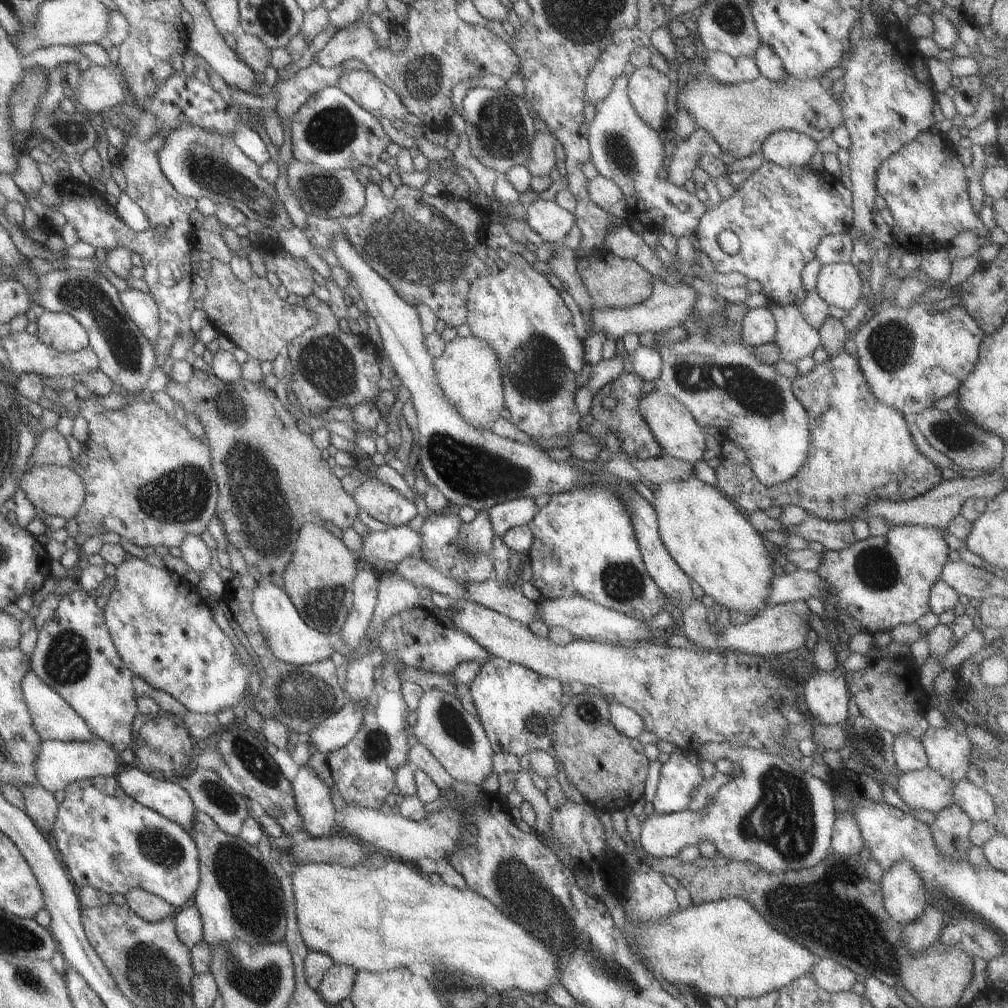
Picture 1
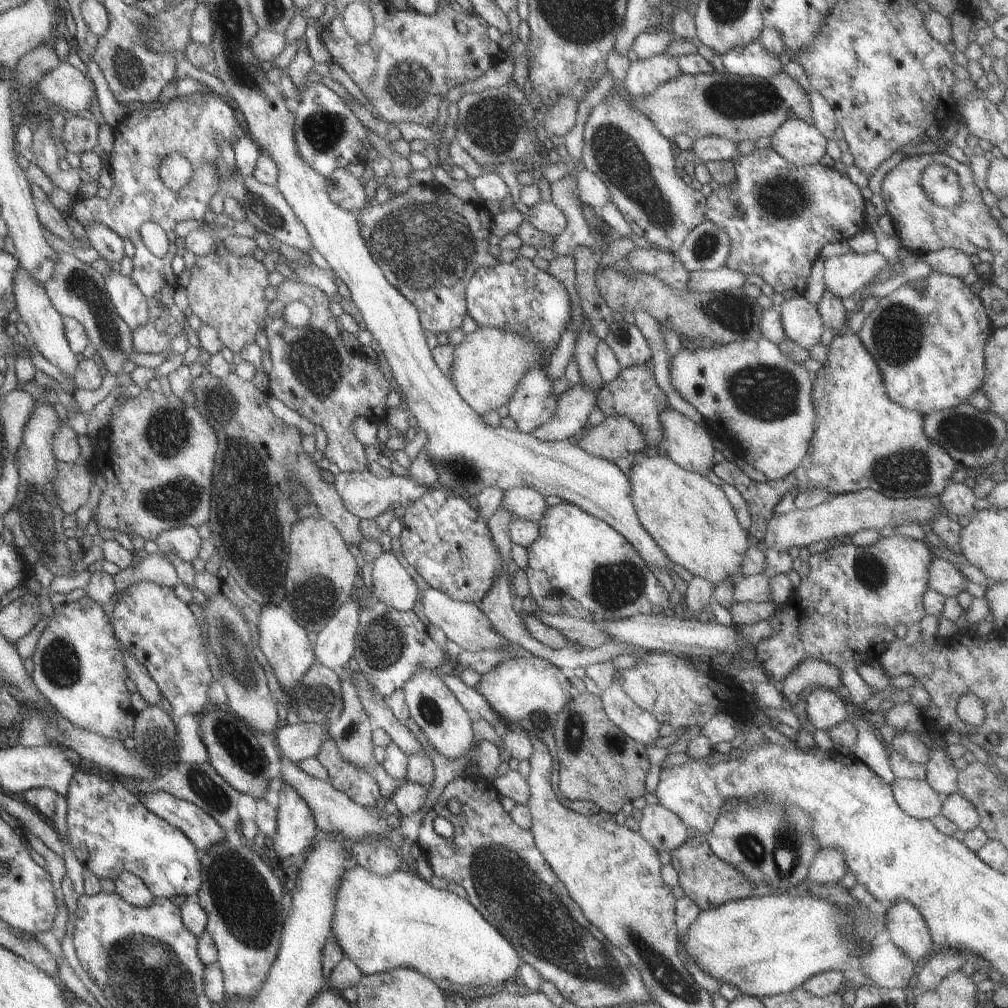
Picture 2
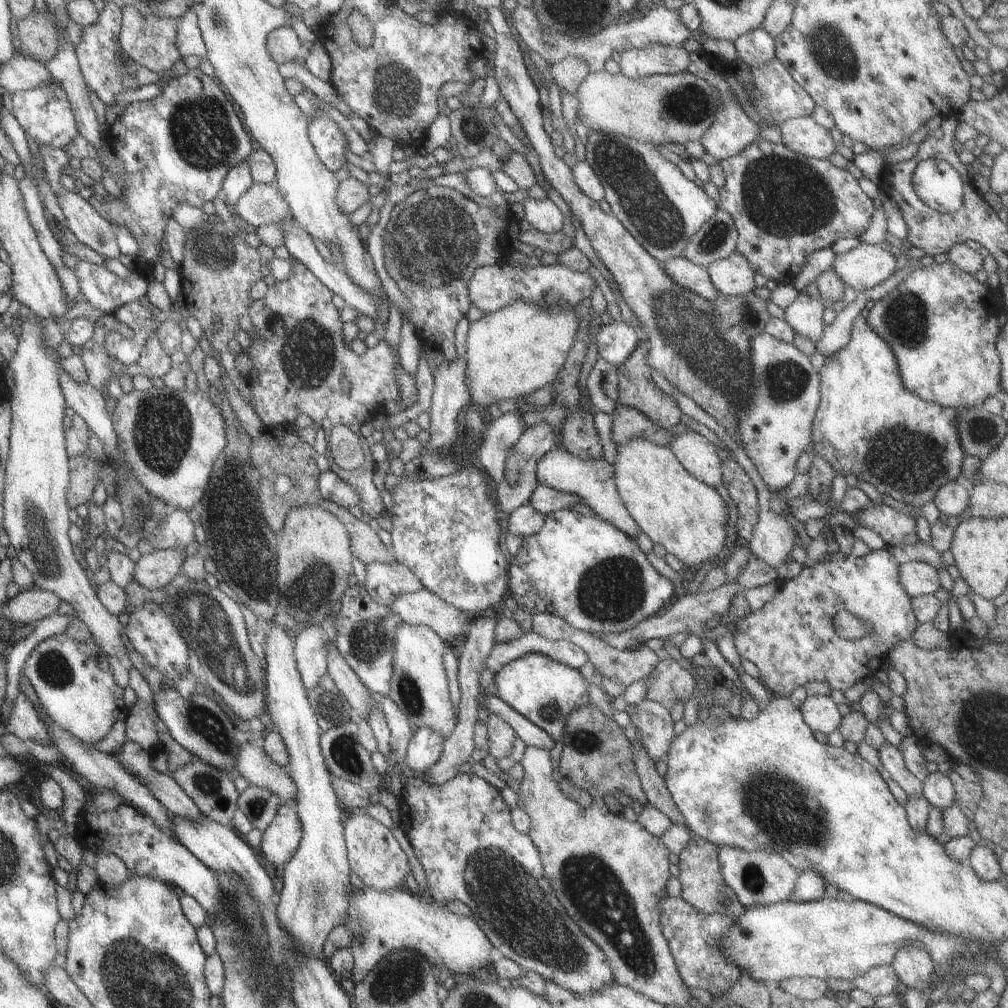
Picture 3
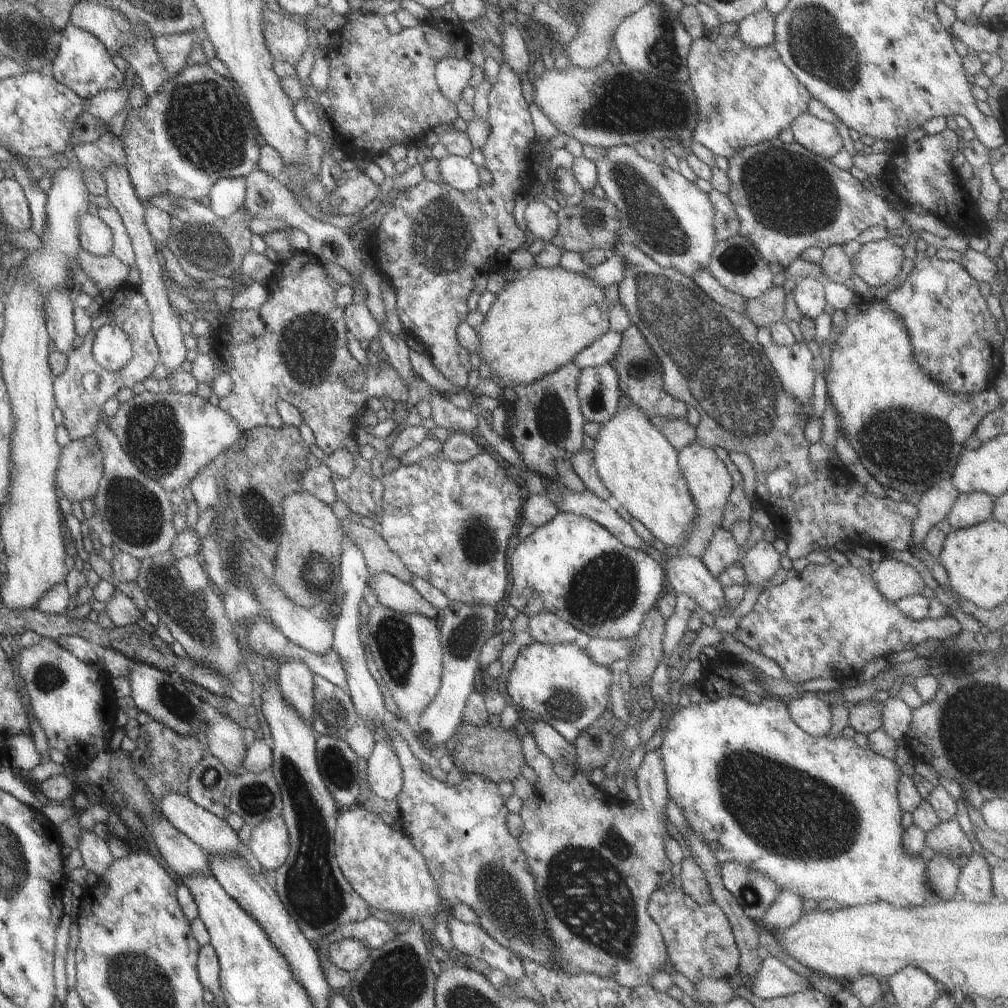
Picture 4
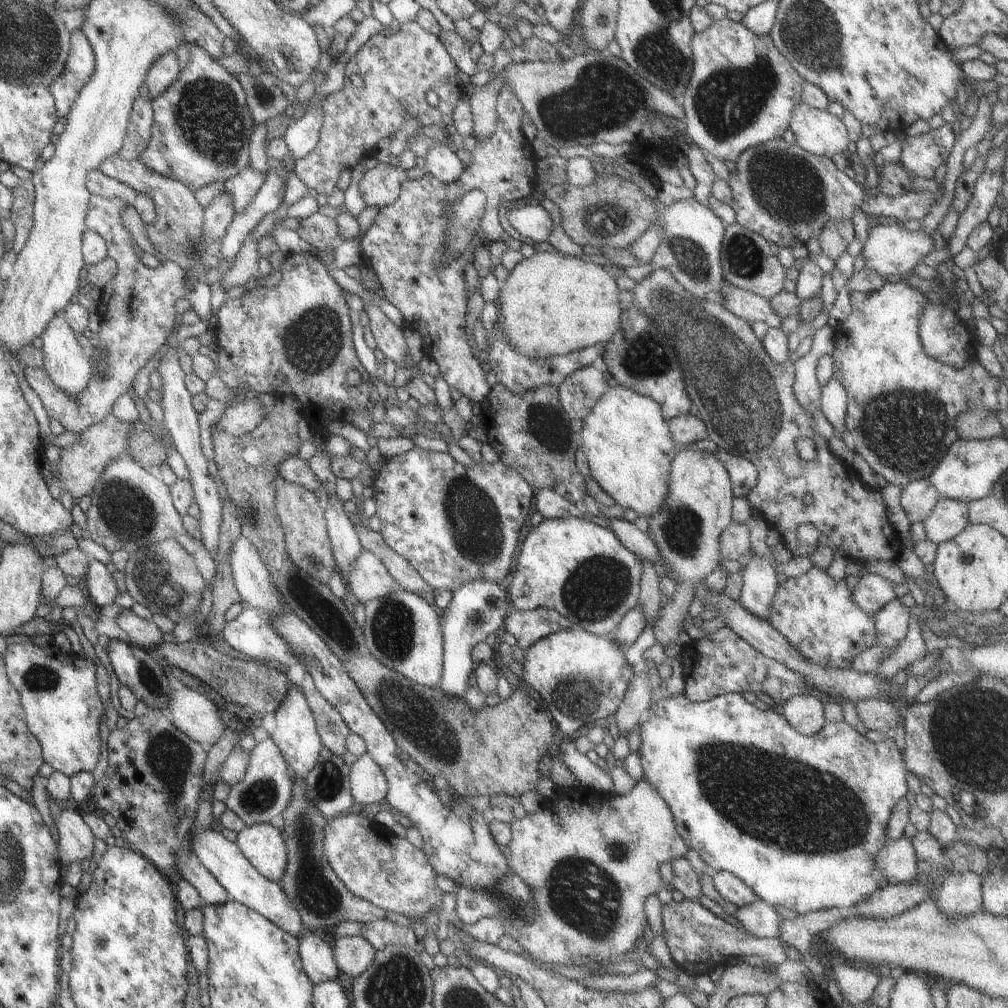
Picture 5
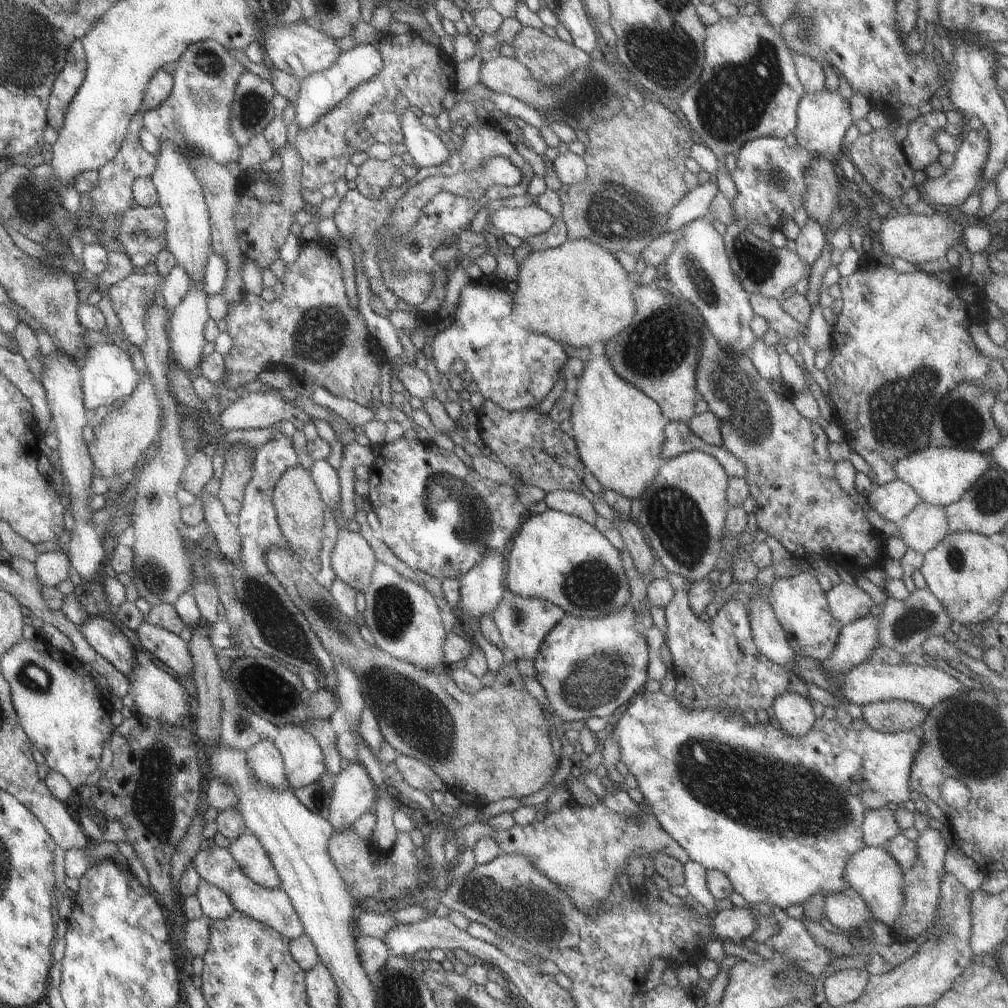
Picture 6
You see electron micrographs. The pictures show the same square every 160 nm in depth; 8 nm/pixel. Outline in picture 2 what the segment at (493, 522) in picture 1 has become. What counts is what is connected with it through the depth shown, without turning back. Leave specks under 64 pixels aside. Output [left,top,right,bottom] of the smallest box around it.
[500,487,547,523]

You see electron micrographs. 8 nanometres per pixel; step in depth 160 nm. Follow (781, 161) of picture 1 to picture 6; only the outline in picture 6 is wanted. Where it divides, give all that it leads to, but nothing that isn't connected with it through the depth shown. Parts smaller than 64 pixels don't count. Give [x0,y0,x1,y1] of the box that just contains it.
[792,88,854,154]

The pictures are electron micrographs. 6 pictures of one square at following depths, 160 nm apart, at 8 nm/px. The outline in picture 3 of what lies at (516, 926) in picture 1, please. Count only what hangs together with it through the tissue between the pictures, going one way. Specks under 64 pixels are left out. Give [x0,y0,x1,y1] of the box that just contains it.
[344,886,494,984]

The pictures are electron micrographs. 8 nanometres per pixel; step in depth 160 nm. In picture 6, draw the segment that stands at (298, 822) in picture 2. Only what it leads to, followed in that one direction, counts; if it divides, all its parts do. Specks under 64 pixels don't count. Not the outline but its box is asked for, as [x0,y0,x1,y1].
[227,834,279,888]

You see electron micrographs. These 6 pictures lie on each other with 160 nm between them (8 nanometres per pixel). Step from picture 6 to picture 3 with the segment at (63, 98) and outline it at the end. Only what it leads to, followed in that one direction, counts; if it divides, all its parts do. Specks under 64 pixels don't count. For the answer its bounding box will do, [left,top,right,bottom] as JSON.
[73,2,138,104]

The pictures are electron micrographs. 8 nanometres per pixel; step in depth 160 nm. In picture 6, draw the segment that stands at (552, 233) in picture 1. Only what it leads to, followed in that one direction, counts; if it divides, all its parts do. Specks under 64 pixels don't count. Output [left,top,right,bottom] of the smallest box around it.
[484,204,554,241]

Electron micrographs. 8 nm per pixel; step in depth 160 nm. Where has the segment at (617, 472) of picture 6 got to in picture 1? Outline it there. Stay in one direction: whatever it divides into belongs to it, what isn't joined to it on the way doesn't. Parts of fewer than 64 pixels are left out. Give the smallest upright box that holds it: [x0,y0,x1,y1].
[652,476,775,616]

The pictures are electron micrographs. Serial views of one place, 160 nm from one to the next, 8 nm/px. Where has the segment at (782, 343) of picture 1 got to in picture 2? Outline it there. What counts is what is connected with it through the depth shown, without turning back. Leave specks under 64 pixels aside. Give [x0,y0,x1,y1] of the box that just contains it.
[778,297,824,351]

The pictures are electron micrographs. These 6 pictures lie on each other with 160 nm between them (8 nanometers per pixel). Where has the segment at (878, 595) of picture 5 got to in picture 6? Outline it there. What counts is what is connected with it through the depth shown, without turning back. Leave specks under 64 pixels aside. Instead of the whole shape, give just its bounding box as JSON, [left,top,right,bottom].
[823,581,874,625]

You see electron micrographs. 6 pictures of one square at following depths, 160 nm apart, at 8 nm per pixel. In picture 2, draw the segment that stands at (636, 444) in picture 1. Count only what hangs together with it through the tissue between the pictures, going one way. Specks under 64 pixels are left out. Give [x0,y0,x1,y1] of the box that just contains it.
[594,358,668,448]

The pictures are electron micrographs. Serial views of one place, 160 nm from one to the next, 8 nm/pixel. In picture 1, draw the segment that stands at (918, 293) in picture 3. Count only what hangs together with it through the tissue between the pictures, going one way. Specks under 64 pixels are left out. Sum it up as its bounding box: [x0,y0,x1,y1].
[853,300,984,415]

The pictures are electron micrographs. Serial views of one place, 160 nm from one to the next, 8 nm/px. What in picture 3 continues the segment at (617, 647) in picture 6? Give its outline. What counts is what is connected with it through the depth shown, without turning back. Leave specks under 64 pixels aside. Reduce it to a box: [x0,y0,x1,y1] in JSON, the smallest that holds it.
[493,652,593,808]

